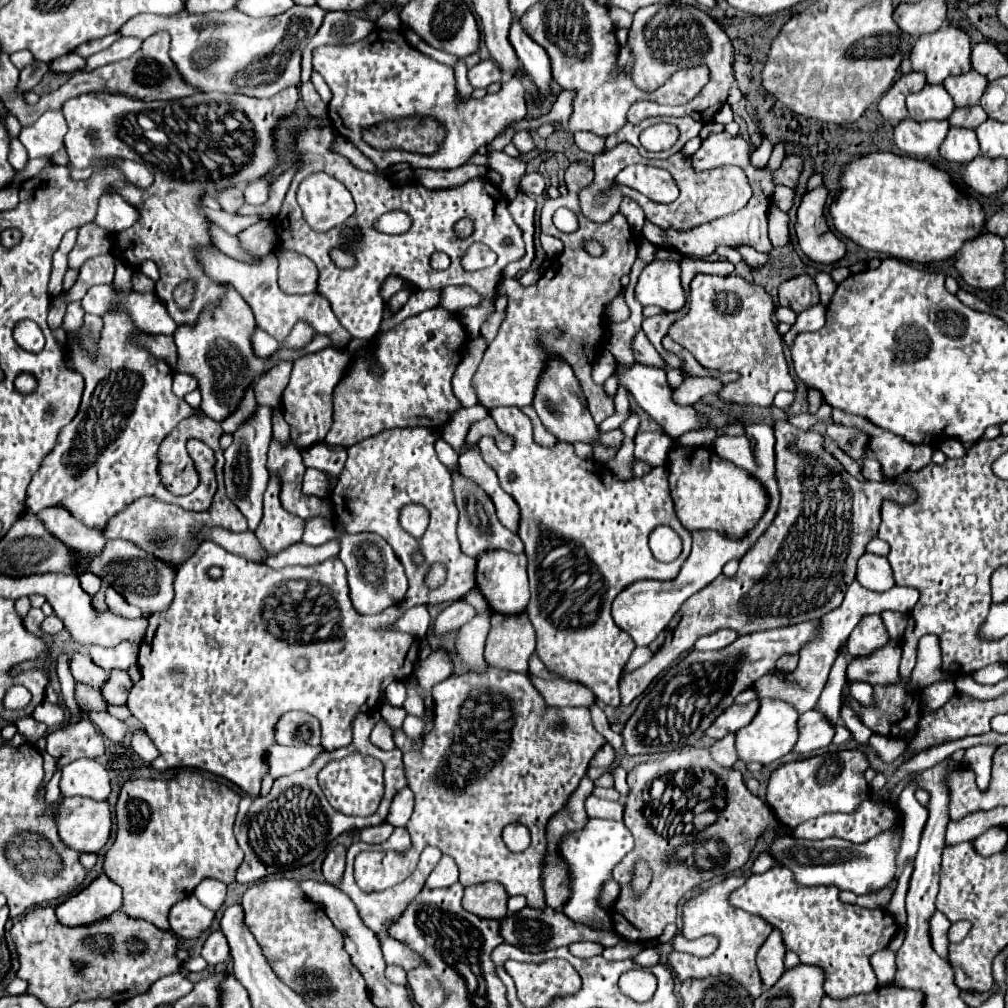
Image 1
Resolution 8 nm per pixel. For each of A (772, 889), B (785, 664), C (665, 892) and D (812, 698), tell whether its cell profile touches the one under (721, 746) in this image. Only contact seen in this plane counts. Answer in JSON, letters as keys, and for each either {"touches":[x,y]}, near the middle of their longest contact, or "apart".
{"A":"apart","B":"apart","C":{"touches":[716,760]},"D":"apart"}

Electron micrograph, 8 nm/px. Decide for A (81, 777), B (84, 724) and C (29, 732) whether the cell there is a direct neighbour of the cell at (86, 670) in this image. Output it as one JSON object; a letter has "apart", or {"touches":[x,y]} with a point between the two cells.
{"A":"apart","B":"apart","C":"apart"}

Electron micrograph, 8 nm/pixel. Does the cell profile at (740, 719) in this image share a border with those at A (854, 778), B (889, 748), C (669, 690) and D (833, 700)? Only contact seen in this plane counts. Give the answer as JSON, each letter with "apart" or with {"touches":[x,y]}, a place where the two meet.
{"A":"apart","B":"apart","C":{"touches":[715,719]},"D":"apart"}

